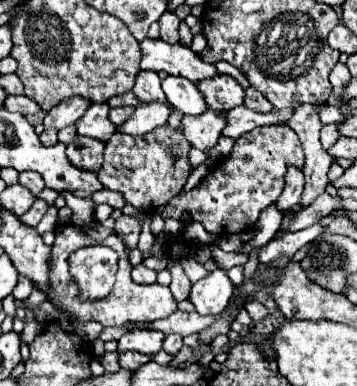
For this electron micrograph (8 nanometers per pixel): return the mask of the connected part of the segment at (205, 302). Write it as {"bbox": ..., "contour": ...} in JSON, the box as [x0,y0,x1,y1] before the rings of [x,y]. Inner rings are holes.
{"bbox":[189,269,233,315],"contour":[[[213,269],[207,277],[193,283],[189,301],[201,315],[219,315],[233,293],[233,283],[223,269]]]}

